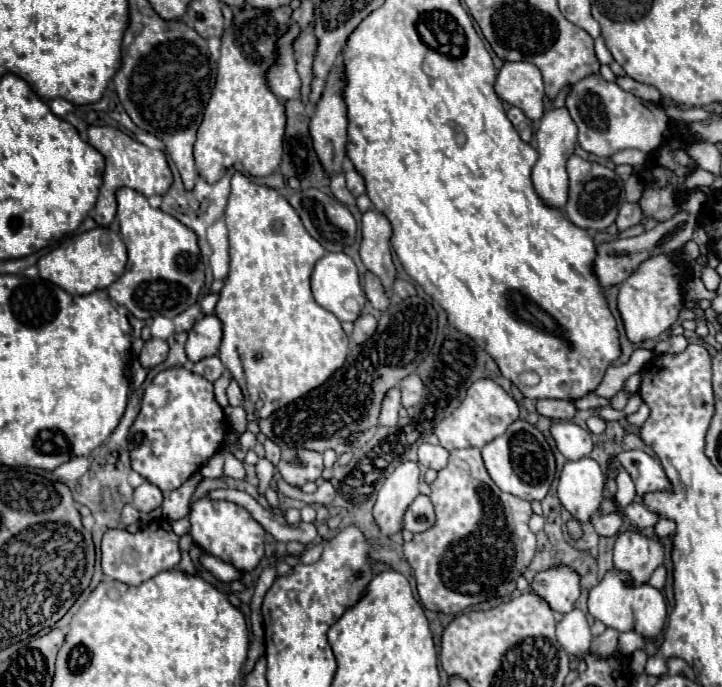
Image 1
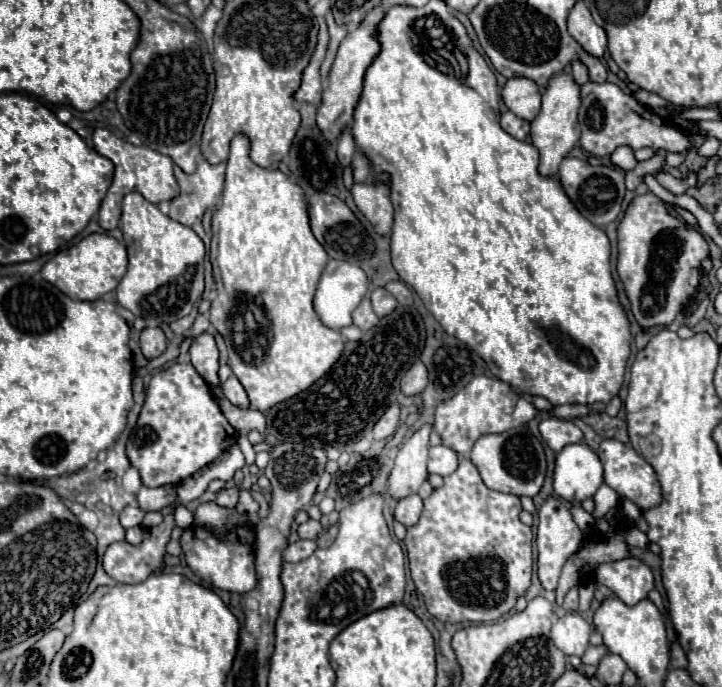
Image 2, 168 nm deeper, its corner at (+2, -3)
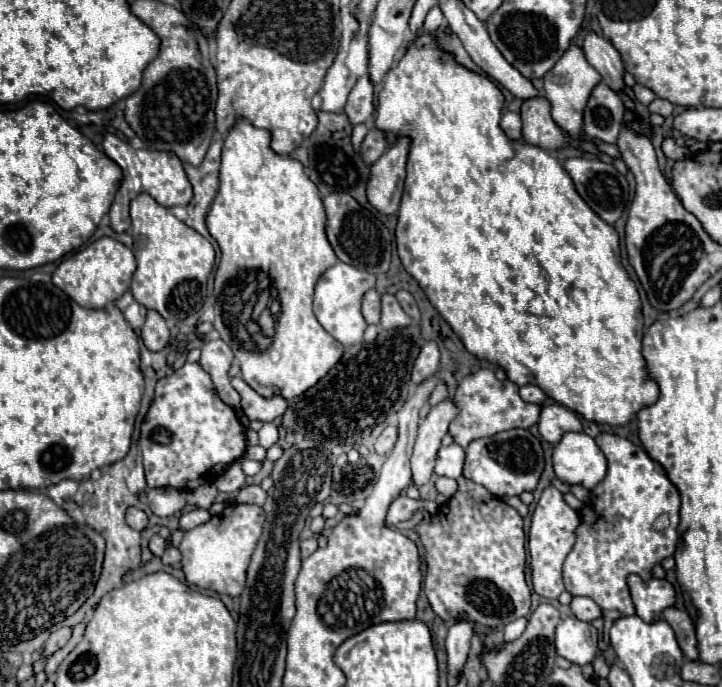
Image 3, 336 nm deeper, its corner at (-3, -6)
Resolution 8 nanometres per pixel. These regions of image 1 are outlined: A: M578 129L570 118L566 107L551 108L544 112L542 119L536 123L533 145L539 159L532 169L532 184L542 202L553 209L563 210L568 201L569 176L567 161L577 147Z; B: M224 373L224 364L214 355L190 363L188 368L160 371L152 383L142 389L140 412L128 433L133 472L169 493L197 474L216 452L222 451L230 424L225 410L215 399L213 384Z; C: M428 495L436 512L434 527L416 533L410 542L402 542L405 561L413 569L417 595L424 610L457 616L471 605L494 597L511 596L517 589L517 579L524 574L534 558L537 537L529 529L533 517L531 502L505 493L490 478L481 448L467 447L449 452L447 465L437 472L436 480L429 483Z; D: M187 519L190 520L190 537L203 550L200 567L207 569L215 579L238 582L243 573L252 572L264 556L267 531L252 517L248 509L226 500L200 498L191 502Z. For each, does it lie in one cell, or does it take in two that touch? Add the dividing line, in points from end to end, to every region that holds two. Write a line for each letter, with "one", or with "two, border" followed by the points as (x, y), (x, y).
A: one
B: two, border (187, 368), (200, 374), (213, 383)
C: one
D: two, border (203, 552), (229, 562), (242, 573)

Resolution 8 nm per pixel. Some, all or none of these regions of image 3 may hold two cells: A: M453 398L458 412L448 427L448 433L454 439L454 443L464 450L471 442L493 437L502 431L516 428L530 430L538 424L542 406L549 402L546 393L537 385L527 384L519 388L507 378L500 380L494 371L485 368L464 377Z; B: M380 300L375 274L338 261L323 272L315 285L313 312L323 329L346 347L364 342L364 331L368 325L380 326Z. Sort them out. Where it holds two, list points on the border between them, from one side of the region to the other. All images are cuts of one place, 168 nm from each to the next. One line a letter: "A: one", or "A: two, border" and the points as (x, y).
A: two, border (520, 388), (518, 394), (524, 400), (535, 402), (541, 406)
B: two, border (375, 288), (371, 288), (361, 300), (362, 317), (368, 324)

